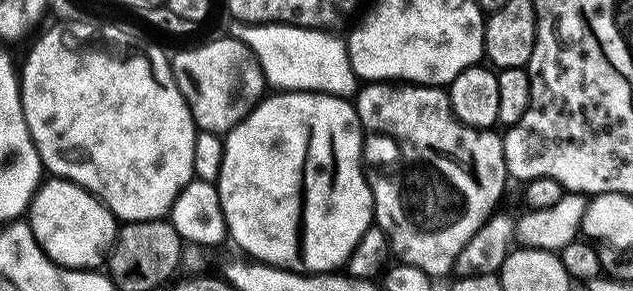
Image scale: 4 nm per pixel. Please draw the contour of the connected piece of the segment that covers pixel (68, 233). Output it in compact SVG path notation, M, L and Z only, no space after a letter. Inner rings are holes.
M50 177L39 186L34 199L28 208L28 222L40 249L59 267L71 267L73 271L89 271L98 269L107 262L114 239L118 235L119 220L114 214L94 196L91 191L85 191L80 185L69 179Z

